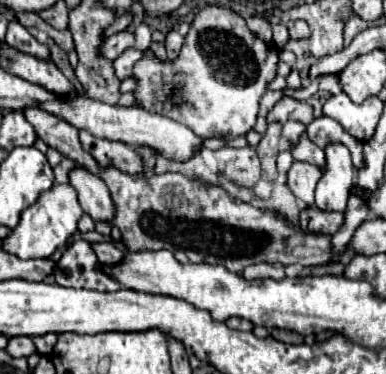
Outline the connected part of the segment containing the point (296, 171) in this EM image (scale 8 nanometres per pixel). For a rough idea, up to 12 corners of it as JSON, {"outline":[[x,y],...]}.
{"outline":[[293,162],[287,186],[295,198],[315,204],[315,186],[323,172]]}

